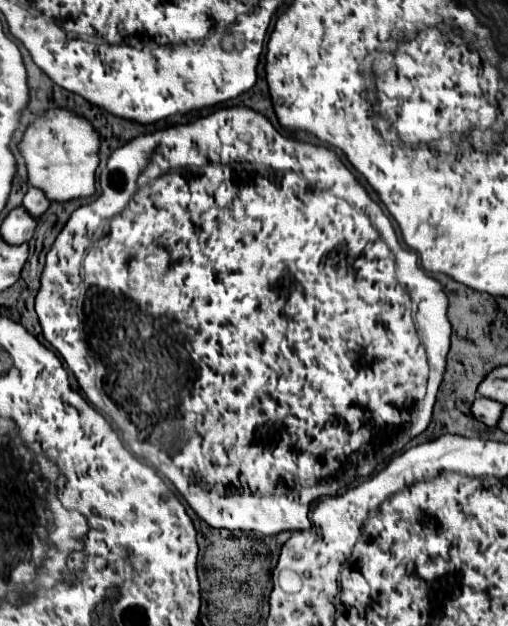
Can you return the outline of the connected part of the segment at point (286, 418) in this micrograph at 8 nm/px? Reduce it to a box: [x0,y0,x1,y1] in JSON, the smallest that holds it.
[35,106,451,536]

